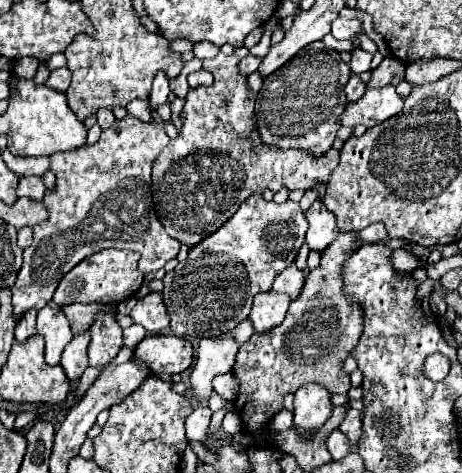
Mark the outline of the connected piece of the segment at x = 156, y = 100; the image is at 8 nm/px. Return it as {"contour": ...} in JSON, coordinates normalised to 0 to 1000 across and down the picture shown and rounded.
{"contour":[[[342,152],[333,161],[333,178],[329,178],[329,195],[325,195],[325,228],[338,233],[342,220],[355,220],[364,211],[364,199],[368,199],[368,165],[359,161],[359,152]]]}

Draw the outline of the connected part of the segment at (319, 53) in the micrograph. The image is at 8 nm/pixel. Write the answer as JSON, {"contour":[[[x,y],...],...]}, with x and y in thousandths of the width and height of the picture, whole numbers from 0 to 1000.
{"contour":[[[697,89],[667,93],[628,131],[576,161],[554,199],[554,258],[571,304],[610,317],[662,317],[680,334],[701,330],[736,271],[732,245],[753,220],[745,182],[758,161],[758,140],[736,127],[732,110],[706,106]]]}

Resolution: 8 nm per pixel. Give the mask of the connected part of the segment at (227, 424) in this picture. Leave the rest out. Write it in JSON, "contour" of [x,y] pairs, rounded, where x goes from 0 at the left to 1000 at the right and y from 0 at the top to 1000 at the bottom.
{"contour":[[[498,867],[498,871],[489,875],[485,892],[481,892],[481,905],[489,909],[489,918],[494,918],[494,922],[502,922],[502,918],[519,913],[519,909],[524,909],[524,888],[519,888],[519,879],[515,879],[506,867]]]}

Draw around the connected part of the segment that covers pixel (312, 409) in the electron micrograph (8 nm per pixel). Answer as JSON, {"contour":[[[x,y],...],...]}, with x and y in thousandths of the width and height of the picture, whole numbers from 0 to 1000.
{"contour":[[[658,812],[636,833],[636,901],[654,918],[688,909],[719,875],[719,829],[697,812]]]}

